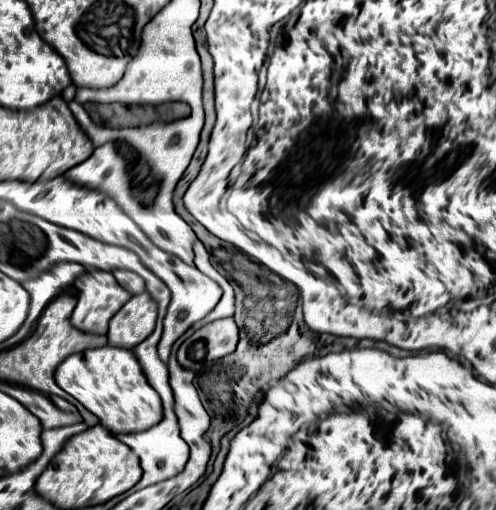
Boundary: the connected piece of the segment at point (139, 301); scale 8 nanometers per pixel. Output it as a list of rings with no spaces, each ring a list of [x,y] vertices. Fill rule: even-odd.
[[[149,293],[133,295],[127,305],[109,321],[109,343],[113,347],[133,349],[143,339],[147,339],[155,329],[157,303]]]

